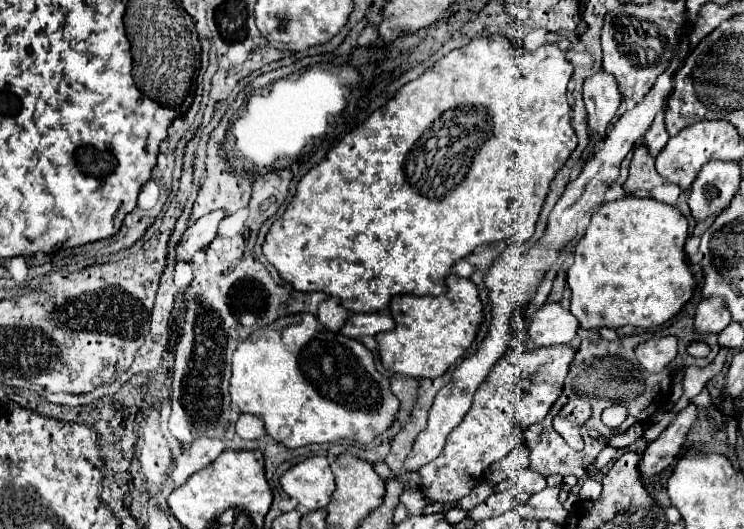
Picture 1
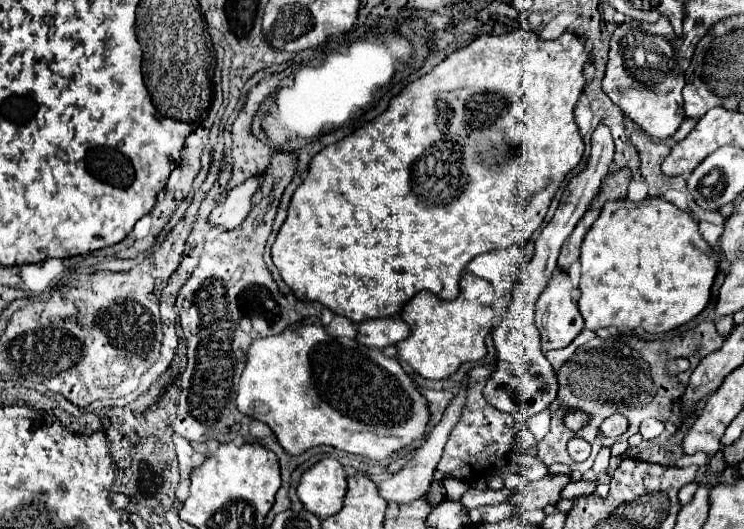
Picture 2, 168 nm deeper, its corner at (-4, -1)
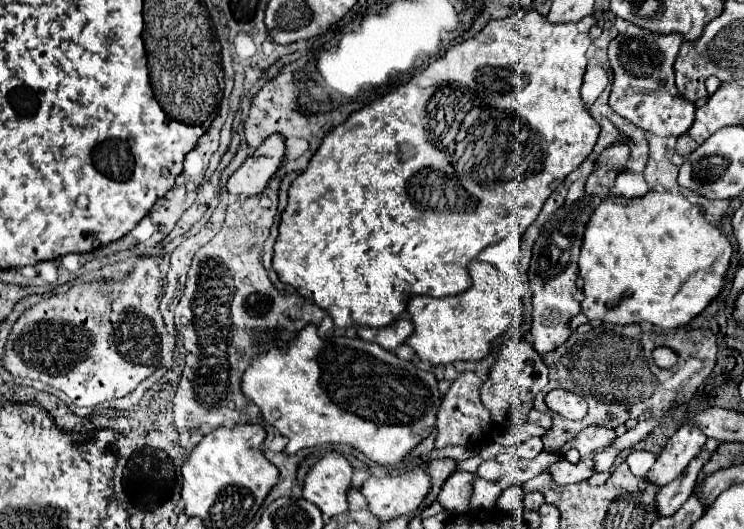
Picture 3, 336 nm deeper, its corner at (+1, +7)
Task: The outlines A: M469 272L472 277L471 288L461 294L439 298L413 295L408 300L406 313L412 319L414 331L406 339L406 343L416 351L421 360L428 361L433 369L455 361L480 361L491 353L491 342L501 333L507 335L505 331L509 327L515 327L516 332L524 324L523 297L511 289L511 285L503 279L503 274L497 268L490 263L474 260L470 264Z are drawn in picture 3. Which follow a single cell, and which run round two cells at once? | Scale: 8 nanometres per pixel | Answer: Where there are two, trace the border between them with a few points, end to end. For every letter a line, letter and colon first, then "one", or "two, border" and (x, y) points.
A: one

